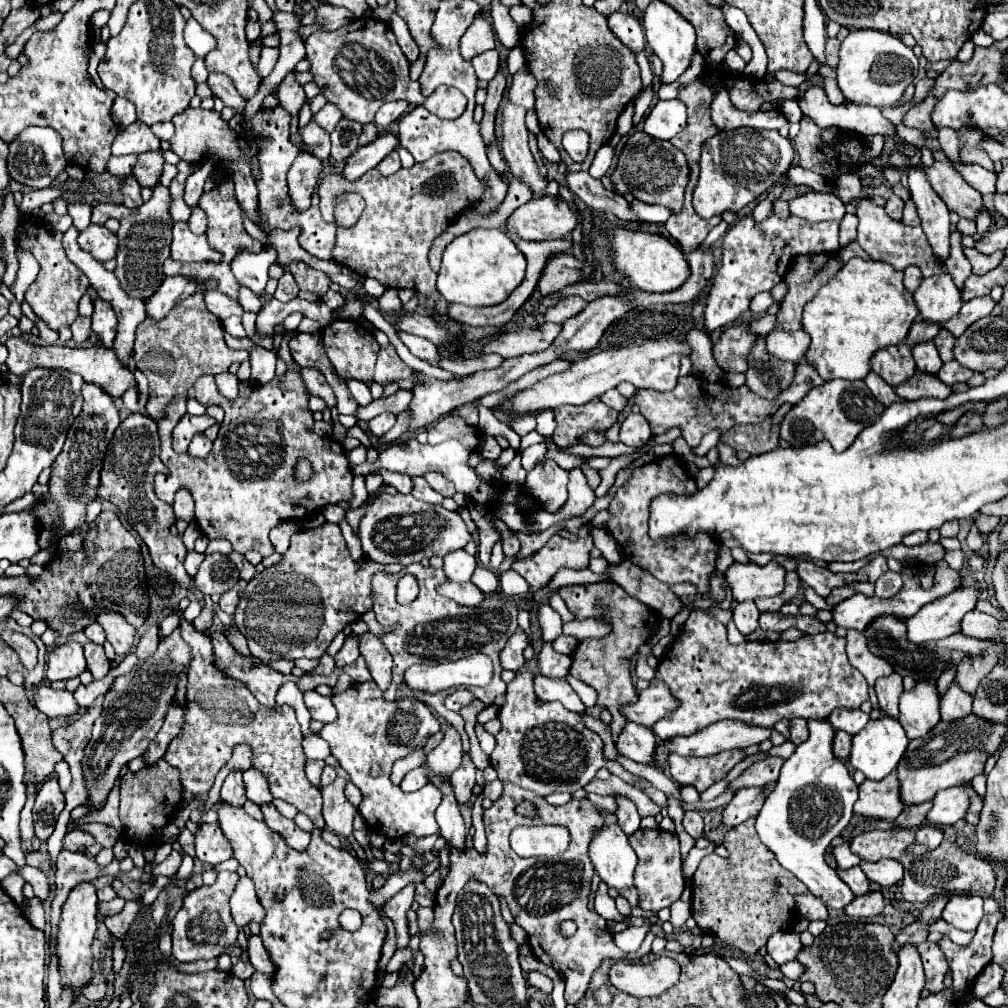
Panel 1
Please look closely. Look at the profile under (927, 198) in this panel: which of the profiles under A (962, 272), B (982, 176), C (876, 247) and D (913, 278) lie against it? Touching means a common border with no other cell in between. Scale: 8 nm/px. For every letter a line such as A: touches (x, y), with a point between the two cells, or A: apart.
A: touches (950, 246)
B: apart
C: touches (930, 245)
D: apart

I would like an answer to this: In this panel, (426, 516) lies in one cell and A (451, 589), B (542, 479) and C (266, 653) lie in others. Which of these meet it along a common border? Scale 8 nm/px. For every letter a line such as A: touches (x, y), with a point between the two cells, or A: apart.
A: apart
B: apart
C: touches (375, 561)

